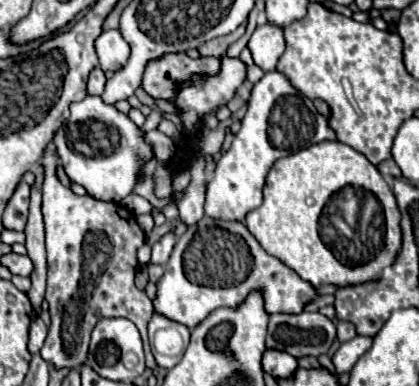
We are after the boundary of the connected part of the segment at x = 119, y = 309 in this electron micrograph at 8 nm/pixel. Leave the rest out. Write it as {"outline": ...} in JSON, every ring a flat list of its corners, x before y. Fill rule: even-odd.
{"outline":[[56,149,44,153,42,167,42,215,46,227,48,285,46,301,50,305,52,327,40,355,56,367,80,367,86,361,90,333,102,317,130,319,144,341,146,367,154,369,154,357,148,347,146,325,154,315,152,301,134,285,136,249,144,243,144,231,138,227,134,213,120,205,110,205,89,195,76,195,64,187,56,175,60,159]]}

